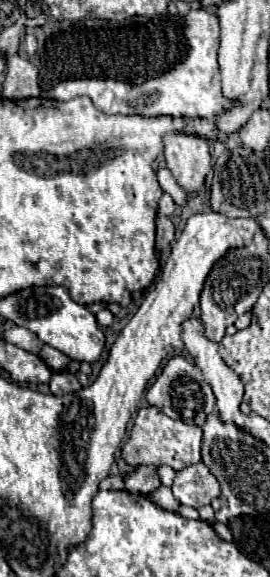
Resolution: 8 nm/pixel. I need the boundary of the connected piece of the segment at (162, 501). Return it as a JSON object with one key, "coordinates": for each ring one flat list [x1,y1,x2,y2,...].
{"coordinates":[[160,484,160,488,156,488,154,492,150,492,148,494,150,496,150,500,156,504,156,506,160,506,160,508,164,508,164,510,174,510,174,502,172,502,172,490,168,488,168,486,164,486,164,484]]}

